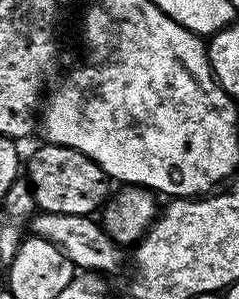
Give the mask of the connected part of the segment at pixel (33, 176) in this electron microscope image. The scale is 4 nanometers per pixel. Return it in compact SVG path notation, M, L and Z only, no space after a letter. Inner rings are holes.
M44 143L42 147L25 164L25 176L31 183L36 209L49 214L91 216L98 213L113 192L112 181L105 170L101 170L97 162L72 148L49 143Z

